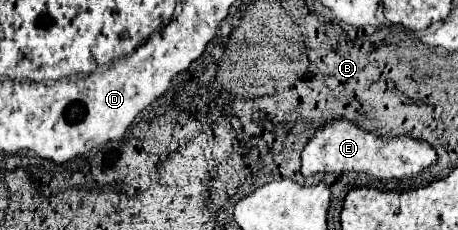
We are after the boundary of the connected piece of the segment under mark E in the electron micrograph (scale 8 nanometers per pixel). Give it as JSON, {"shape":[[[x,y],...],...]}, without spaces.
{"shape":[[[335,119],[319,127],[307,145],[301,151],[301,173],[303,177],[311,177],[317,173],[343,173],[343,171],[363,171],[379,179],[399,179],[413,177],[421,173],[425,167],[437,161],[435,149],[425,143],[405,135],[385,137],[373,131],[361,129],[357,123],[349,119]]]}

